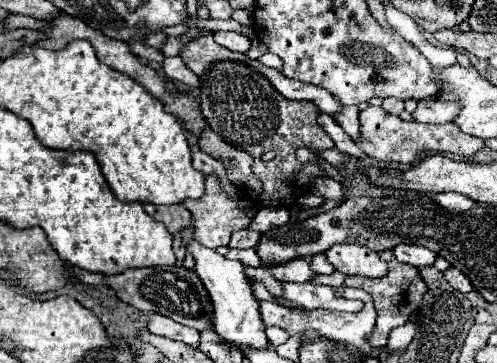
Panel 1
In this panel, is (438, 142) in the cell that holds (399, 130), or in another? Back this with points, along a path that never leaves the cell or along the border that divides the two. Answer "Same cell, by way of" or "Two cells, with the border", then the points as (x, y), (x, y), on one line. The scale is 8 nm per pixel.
Same cell, by way of (419, 139)

